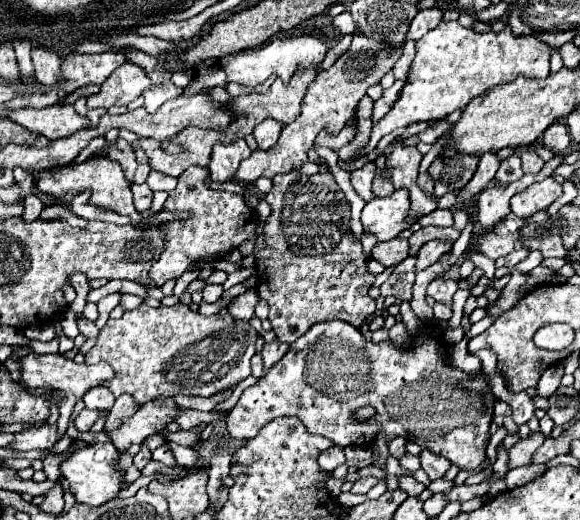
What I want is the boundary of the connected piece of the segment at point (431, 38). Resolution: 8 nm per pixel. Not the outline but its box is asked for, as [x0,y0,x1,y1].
[353,21,551,159]

